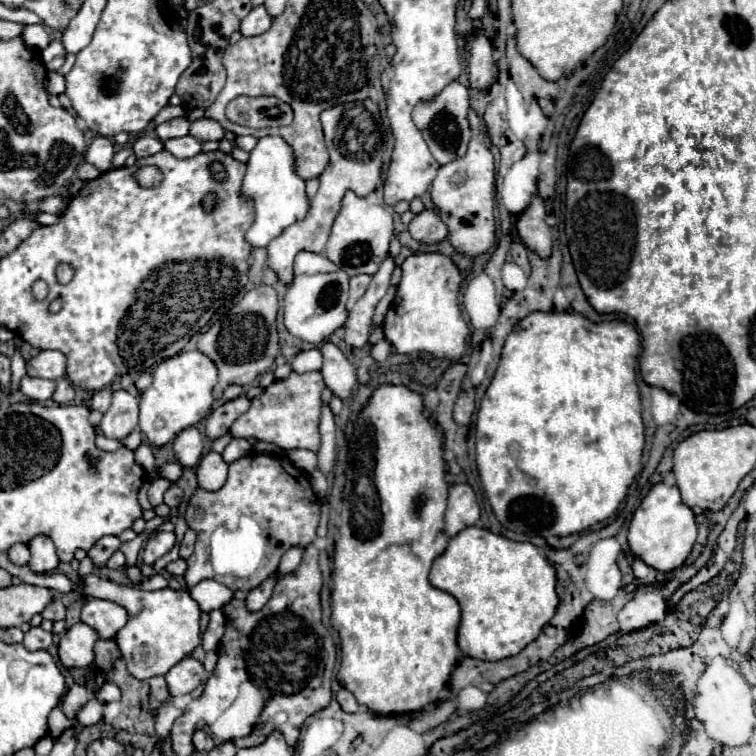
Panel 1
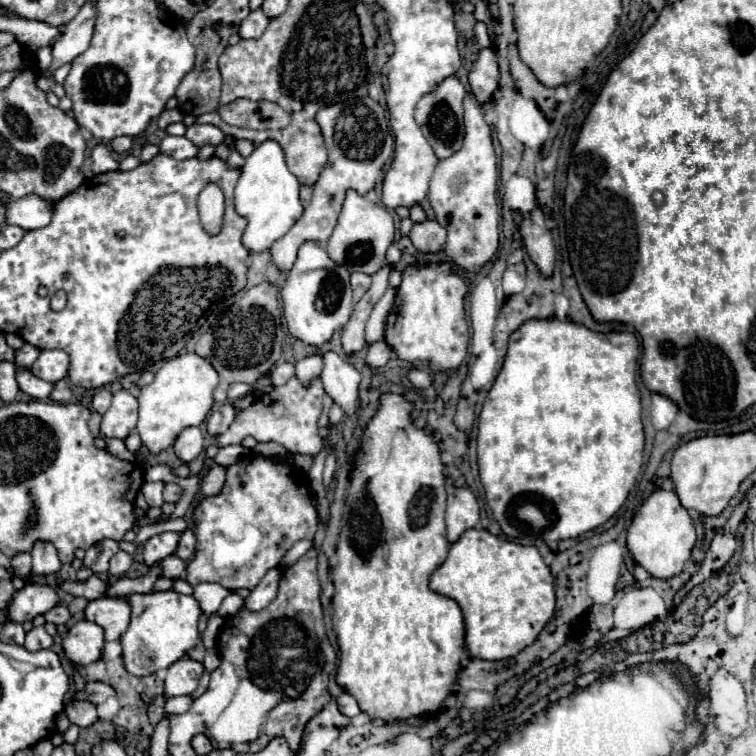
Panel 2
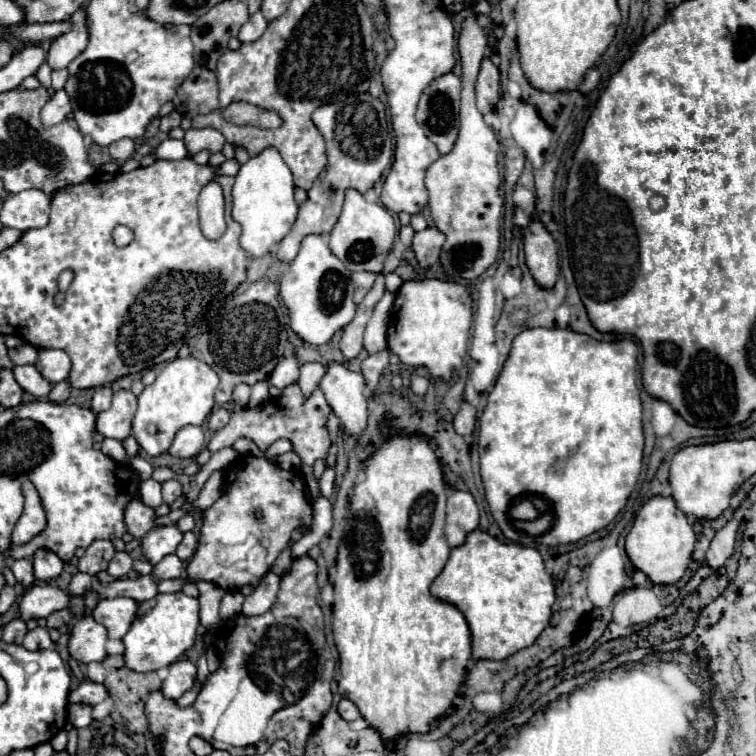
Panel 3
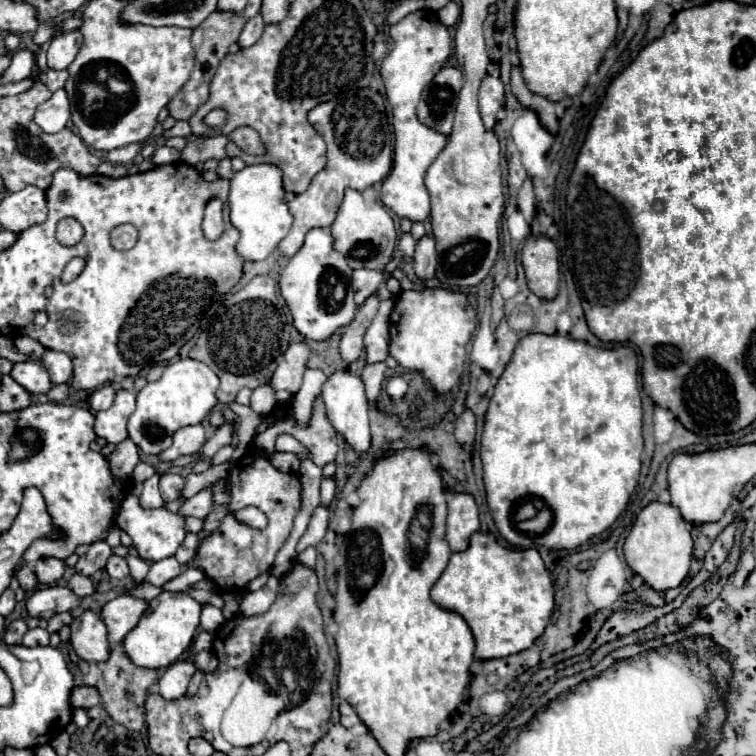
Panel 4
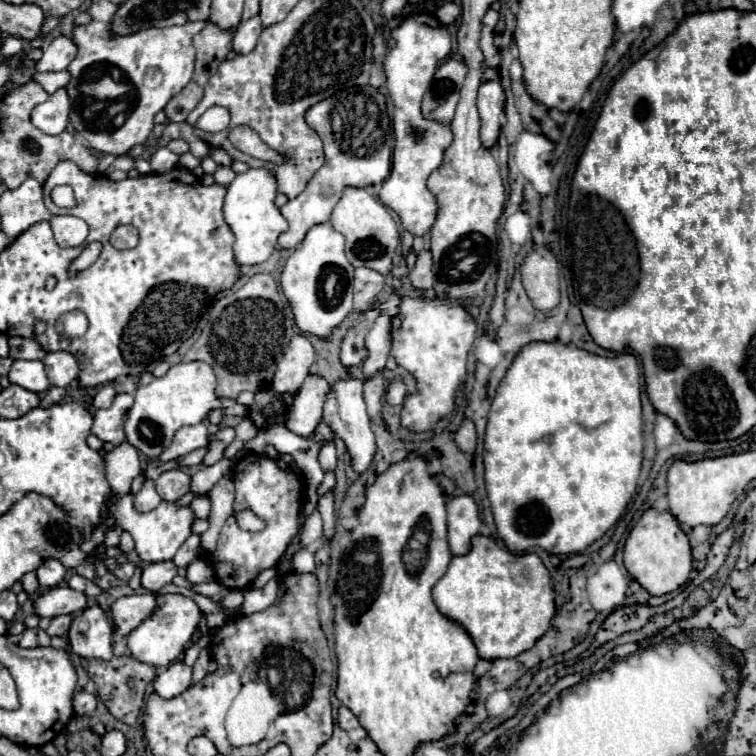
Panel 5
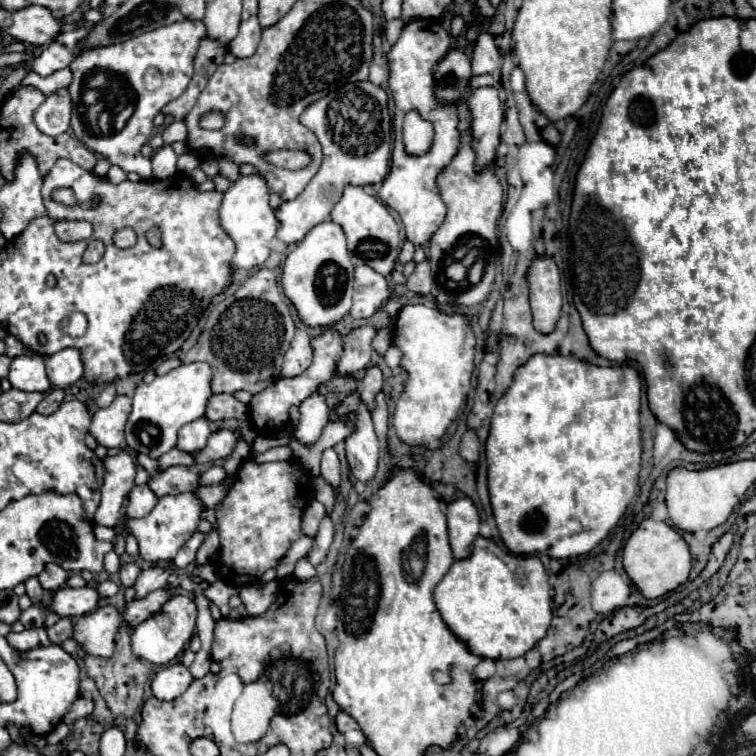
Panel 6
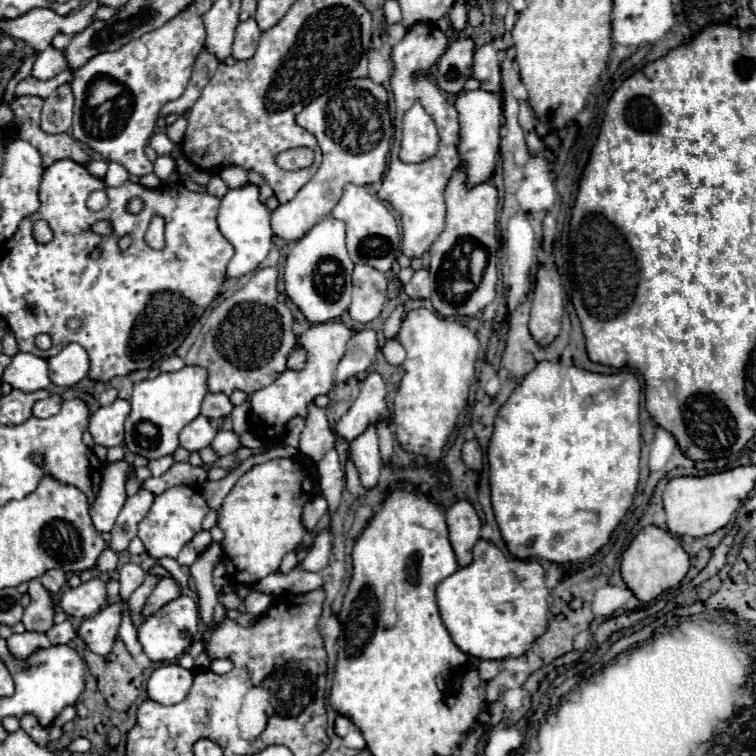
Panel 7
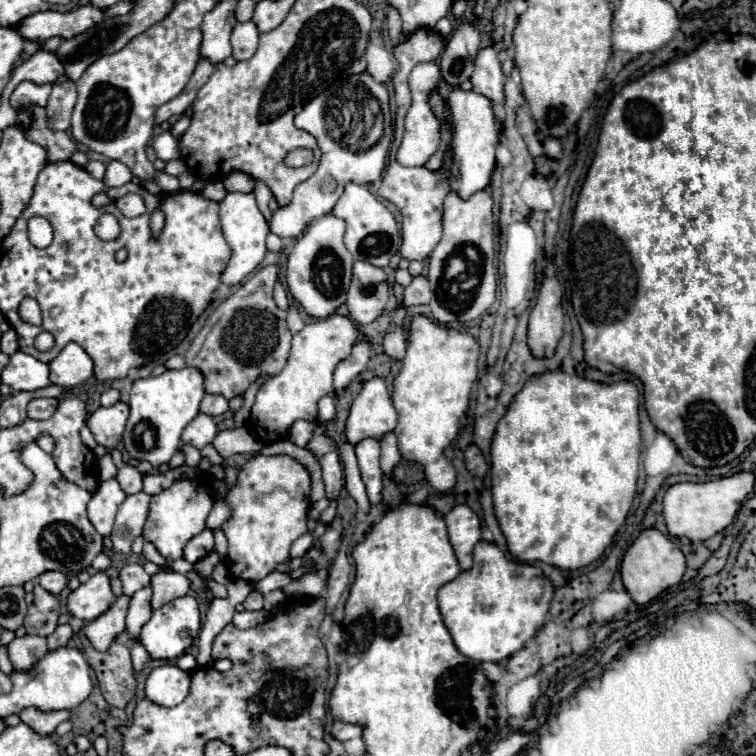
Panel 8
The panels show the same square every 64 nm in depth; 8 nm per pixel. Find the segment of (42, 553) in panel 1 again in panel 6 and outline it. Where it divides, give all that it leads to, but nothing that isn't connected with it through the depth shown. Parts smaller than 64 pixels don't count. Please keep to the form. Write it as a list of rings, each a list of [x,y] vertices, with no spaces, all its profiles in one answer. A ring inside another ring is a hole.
[[[48,564],[48,566],[40,572],[40,576],[38,576],[42,588],[44,588],[44,590],[52,590],[52,592],[58,590],[58,588],[66,582],[66,578],[68,578],[68,572],[66,572],[64,568],[56,566],[56,564]]]

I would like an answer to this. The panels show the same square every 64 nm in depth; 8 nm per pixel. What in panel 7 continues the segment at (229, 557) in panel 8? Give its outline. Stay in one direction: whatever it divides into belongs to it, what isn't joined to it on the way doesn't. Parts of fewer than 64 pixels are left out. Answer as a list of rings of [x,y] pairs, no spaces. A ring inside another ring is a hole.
[[[280,458],[252,466],[238,478],[218,508],[218,526],[224,532],[222,562],[232,584],[256,584],[278,570],[286,552],[294,550],[302,536],[302,508],[312,498],[312,478],[300,460]]]

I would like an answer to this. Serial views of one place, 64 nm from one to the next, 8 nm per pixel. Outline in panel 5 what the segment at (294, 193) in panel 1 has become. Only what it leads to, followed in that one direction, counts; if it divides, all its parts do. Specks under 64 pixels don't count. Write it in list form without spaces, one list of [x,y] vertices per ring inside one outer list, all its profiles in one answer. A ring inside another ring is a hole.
[[[250,168],[244,174],[236,174],[236,178],[228,186],[228,194],[224,200],[224,218],[230,230],[236,236],[234,256],[238,264],[260,264],[268,260],[274,252],[280,234],[288,230],[286,218],[280,214],[280,208],[274,204],[278,194],[276,176],[266,168]]]

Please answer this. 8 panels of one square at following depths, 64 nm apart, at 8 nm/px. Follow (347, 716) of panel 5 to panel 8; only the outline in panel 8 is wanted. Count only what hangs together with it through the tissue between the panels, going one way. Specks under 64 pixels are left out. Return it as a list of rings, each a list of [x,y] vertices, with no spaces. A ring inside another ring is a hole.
[[[336,720],[334,722],[334,726],[332,726],[332,736],[334,738],[338,738],[338,740],[348,740],[348,738],[352,738],[352,736],[360,736],[362,732],[360,732],[360,726],[356,726],[356,724],[348,724],[348,722],[342,722],[342,720]]]

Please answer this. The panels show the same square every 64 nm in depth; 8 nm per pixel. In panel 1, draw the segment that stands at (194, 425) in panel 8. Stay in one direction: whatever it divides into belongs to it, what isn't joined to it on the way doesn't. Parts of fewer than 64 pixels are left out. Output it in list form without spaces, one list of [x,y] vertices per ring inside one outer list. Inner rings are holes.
[[[192,426],[182,430],[176,438],[174,438],[174,456],[178,460],[178,464],[182,468],[192,468],[200,462],[204,450],[204,437],[203,435]]]

